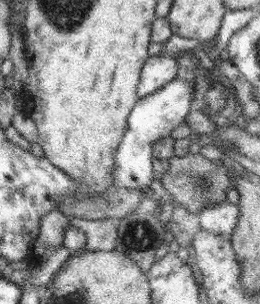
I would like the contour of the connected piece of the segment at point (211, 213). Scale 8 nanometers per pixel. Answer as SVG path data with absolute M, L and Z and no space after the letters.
M226 201L206 206L204 210L200 210L197 218L202 229L215 235L231 236L238 222L238 215L240 215L238 206Z

